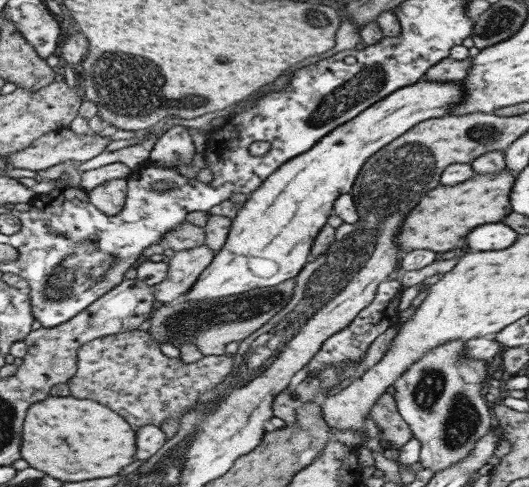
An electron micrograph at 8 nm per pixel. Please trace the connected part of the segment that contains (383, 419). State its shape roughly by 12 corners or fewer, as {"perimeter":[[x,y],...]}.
{"perimeter":[[390,393],[378,395],[370,419],[382,448],[413,437]]}

